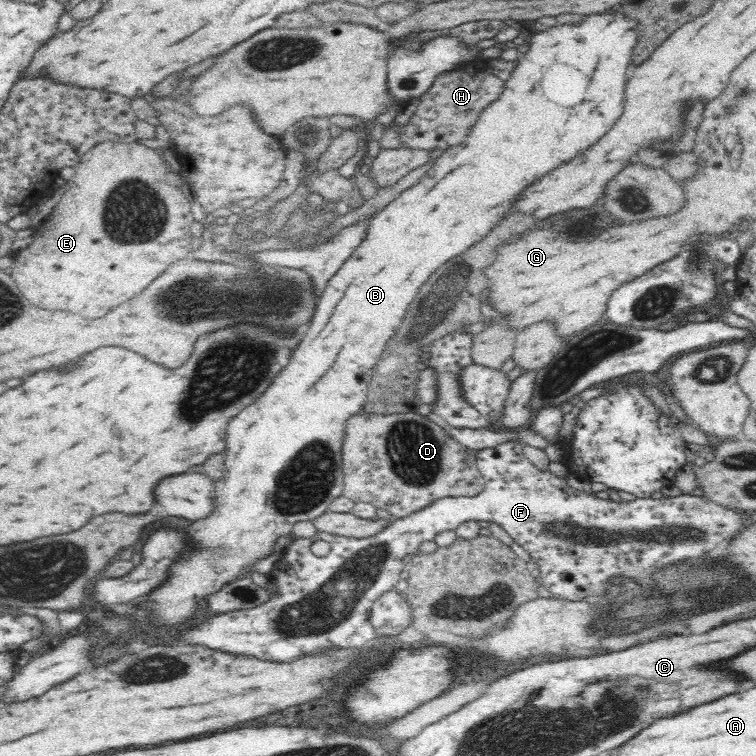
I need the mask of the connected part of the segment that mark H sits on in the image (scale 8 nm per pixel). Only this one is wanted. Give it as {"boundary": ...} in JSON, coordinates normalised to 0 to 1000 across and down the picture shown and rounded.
{"boundary":[[[661,74],[635,77],[582,101],[554,130],[554,138],[540,161],[525,168],[529,196],[593,200],[608,192],[639,146],[661,130],[680,85]]]}

